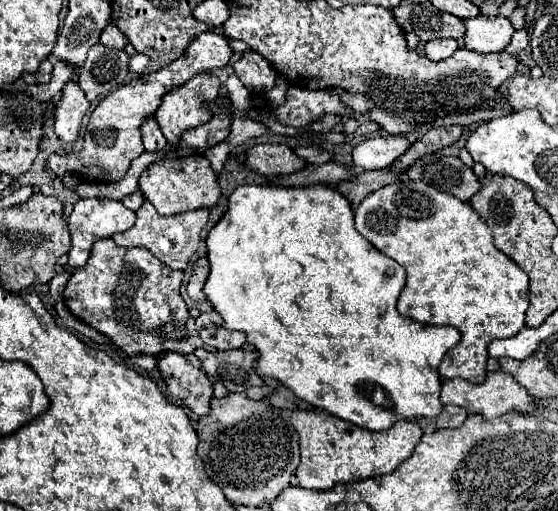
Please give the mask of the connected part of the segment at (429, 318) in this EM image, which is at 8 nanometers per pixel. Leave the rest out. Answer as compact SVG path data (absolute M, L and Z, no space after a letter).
M397 180L369 194L355 210L355 228L363 234L381 254L399 262L407 272L407 284L399 294L397 308L403 316L409 316L421 324L455 326L461 332L457 346L445 352L439 366L439 375L445 380L463 378L475 384L485 382L487 346L497 338L513 338L525 326L525 310L529 306L529 276L505 254L501 254L491 236L491 228L483 218L459 198L439 192L437 188L413 182Z

